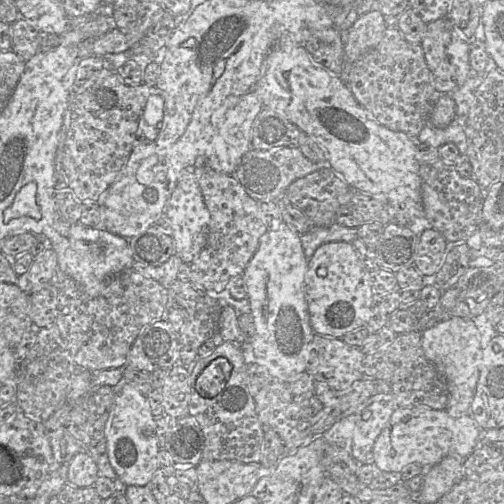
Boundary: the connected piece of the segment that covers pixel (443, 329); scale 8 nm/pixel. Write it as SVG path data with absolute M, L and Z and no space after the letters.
M452 317L441 321L421 333L425 356L434 364L448 389L446 410L452 417L470 413L481 368L483 348L481 333L472 319Z

